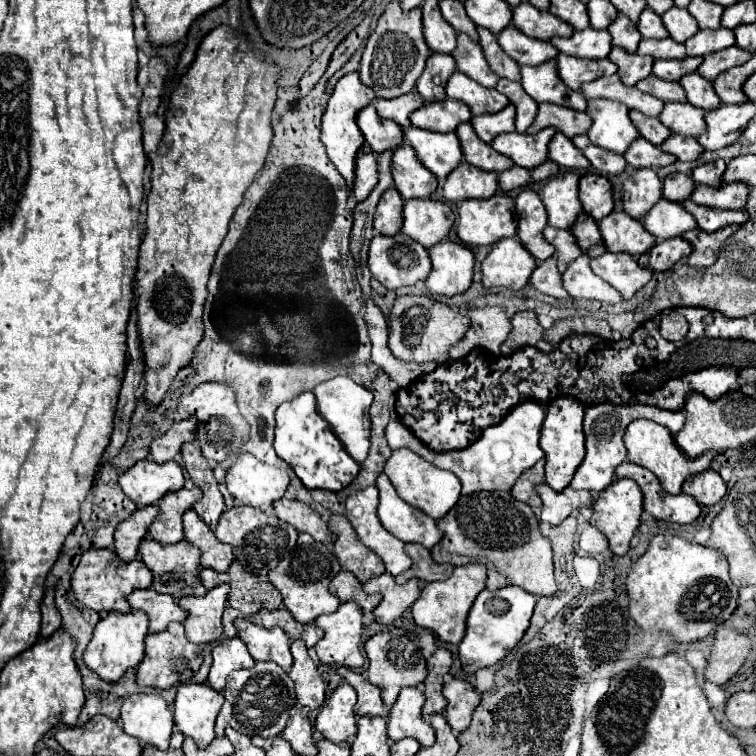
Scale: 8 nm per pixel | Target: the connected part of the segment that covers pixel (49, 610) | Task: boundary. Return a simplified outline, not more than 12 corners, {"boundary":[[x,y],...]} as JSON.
{"boundary":[[54,590],[42,600],[42,630],[48,638],[60,628],[60,614],[54,606]]}

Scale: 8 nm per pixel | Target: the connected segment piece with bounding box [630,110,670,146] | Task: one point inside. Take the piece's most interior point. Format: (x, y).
(652, 129)

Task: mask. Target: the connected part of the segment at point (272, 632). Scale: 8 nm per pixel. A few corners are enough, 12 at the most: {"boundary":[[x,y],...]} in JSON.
{"boundary":[[236,618],[238,636],[254,660],[292,666],[290,638]]}

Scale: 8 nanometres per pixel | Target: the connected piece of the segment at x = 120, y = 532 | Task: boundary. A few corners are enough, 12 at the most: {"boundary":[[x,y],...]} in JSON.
{"boundary":[[158,506],[138,508],[114,532],[116,554],[132,562],[158,516]]}

